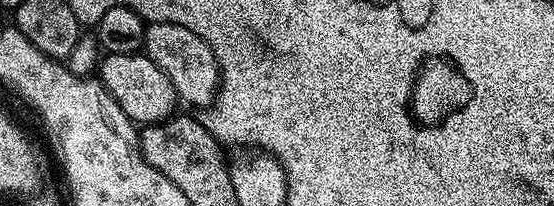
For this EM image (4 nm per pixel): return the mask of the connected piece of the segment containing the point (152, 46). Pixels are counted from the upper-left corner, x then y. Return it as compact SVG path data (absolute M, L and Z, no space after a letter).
M151 22L144 32L142 51L155 66L168 76L176 89L181 102L207 108L215 100L216 90L219 88L219 69L213 52L206 47L200 36L189 28L180 27L174 23Z

